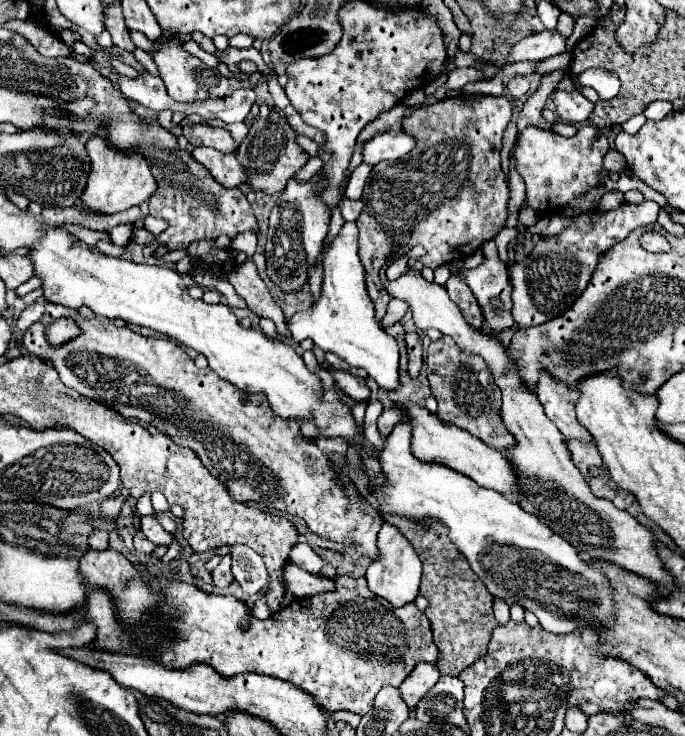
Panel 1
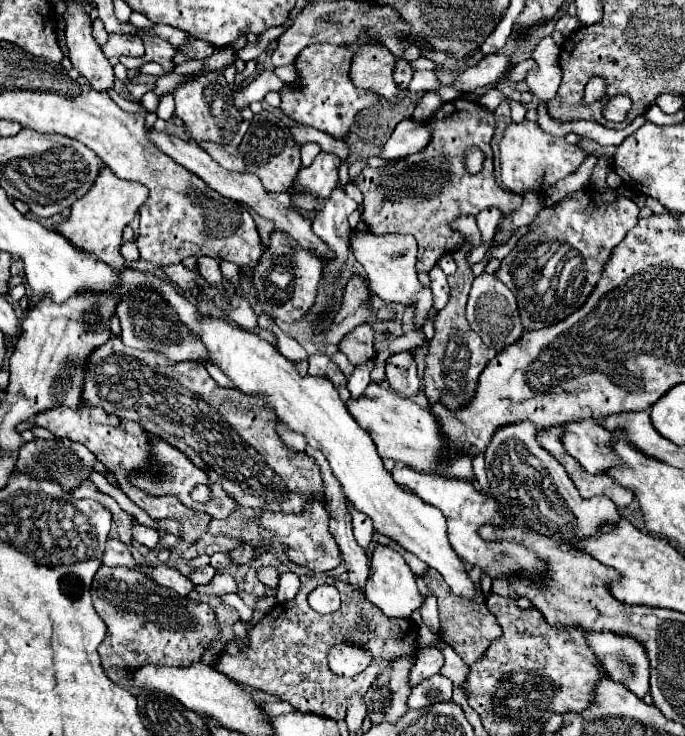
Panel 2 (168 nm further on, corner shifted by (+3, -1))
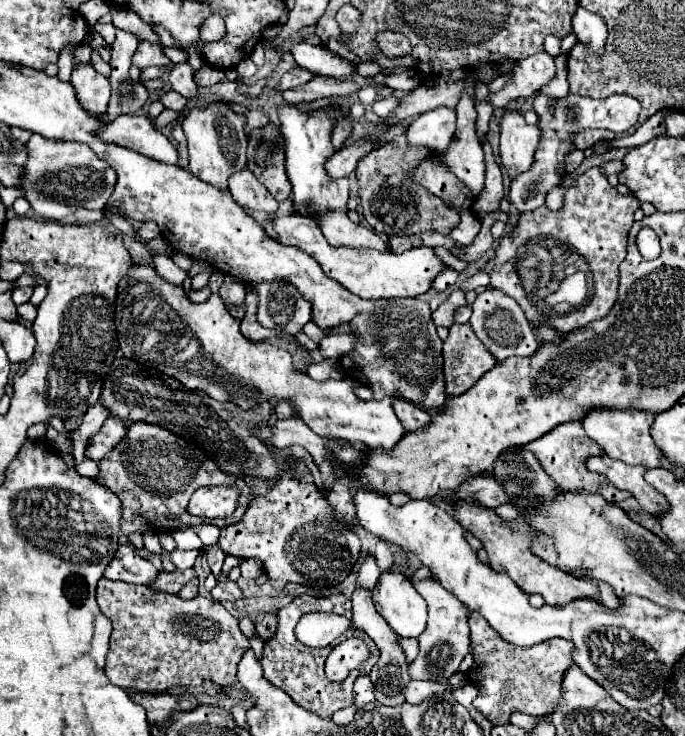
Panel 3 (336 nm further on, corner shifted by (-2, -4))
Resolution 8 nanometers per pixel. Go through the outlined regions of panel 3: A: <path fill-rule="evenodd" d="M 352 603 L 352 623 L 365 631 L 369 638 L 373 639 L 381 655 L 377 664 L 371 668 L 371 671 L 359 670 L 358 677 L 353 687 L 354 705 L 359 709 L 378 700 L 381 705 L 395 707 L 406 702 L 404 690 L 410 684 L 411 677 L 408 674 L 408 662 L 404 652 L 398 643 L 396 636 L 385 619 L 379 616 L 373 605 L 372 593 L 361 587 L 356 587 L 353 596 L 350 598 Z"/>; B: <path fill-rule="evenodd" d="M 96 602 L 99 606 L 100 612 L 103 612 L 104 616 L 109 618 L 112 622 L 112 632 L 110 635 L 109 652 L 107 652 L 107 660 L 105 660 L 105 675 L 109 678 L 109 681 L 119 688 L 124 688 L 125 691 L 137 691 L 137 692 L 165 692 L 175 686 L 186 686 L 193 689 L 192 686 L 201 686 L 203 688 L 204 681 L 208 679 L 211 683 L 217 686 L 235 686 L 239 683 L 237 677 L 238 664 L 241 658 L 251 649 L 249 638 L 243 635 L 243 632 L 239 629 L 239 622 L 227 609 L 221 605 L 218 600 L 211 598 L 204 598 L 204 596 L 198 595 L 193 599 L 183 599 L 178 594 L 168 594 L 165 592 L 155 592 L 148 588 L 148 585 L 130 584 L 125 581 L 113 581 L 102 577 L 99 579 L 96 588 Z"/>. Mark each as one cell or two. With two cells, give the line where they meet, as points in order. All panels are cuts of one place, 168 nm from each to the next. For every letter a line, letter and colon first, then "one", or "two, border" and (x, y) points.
A: two, border (369, 672), (373, 694), (376, 699)
B: one

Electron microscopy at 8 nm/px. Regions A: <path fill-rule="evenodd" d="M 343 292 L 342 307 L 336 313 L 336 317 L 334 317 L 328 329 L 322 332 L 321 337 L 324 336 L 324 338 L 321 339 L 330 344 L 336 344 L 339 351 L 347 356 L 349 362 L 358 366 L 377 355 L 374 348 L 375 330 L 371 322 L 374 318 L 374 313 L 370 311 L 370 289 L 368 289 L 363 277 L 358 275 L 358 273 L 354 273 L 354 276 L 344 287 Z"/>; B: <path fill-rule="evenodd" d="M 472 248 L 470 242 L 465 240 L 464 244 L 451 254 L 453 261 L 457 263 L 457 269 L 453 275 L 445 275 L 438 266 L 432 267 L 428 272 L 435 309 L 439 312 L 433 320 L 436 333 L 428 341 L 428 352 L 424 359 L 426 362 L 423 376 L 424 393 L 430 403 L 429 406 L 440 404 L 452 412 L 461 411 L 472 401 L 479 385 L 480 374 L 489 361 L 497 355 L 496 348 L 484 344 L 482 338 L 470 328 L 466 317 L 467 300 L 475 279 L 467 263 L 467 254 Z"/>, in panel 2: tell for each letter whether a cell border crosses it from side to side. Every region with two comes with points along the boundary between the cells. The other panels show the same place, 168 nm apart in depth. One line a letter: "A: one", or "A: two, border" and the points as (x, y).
A: two, border (370, 322), (366, 321), (356, 326), (337, 345)
B: two, border (447, 276), (446, 282), (449, 286), (448, 297), (445, 305), (439, 310)

